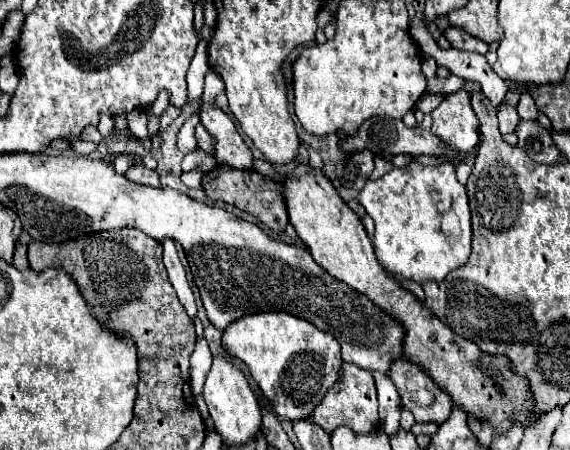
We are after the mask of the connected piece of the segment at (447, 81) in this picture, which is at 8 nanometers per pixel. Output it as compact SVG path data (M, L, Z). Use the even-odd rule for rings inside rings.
M451 74L449 78L437 78L435 76L433 80L427 82L427 92L429 94L451 94L451 92L461 90L463 84L465 84L465 80L455 76L455 74Z

